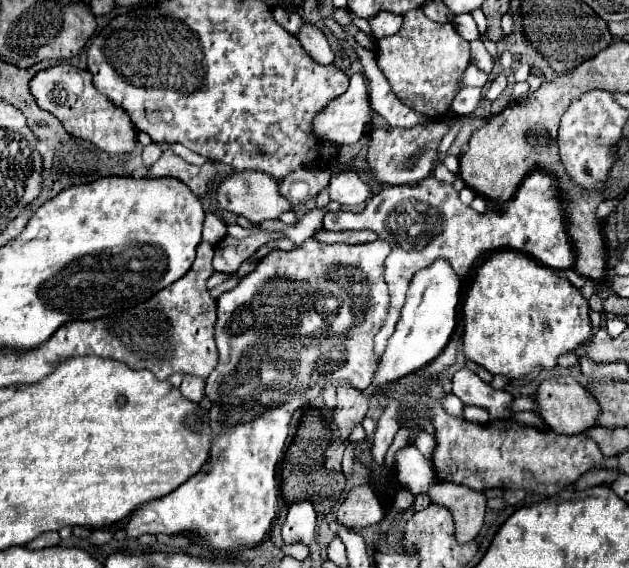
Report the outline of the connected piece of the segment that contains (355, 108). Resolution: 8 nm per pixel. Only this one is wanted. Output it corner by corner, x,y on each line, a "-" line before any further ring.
353,74
349,90
339,98
331,100
321,112
317,112
317,116
311,122
311,136
319,142
333,142
337,146
355,144
367,132
369,122
371,122
371,104
367,94
367,82
363,74

